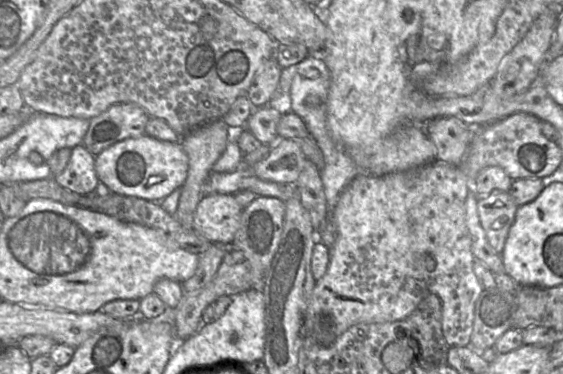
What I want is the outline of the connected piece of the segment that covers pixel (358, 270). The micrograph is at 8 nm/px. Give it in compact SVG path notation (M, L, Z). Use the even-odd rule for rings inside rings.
M443 161L418 166L409 170L394 172L385 176L376 177L366 173L359 173L341 193L332 212L332 223L335 224L337 237L329 248L329 264L326 273L316 281L307 309L305 311L302 338L317 343L321 347L331 347L337 338L348 328L360 323L386 323L400 321L408 317L427 296L437 295L442 304L442 331L449 347L465 347L470 345L473 329L475 303L483 291L483 287L473 271L475 257L471 249L471 238L465 220L465 201L471 187L471 182L458 166ZM429 254L435 260L435 268L427 271L416 266L416 259Z

